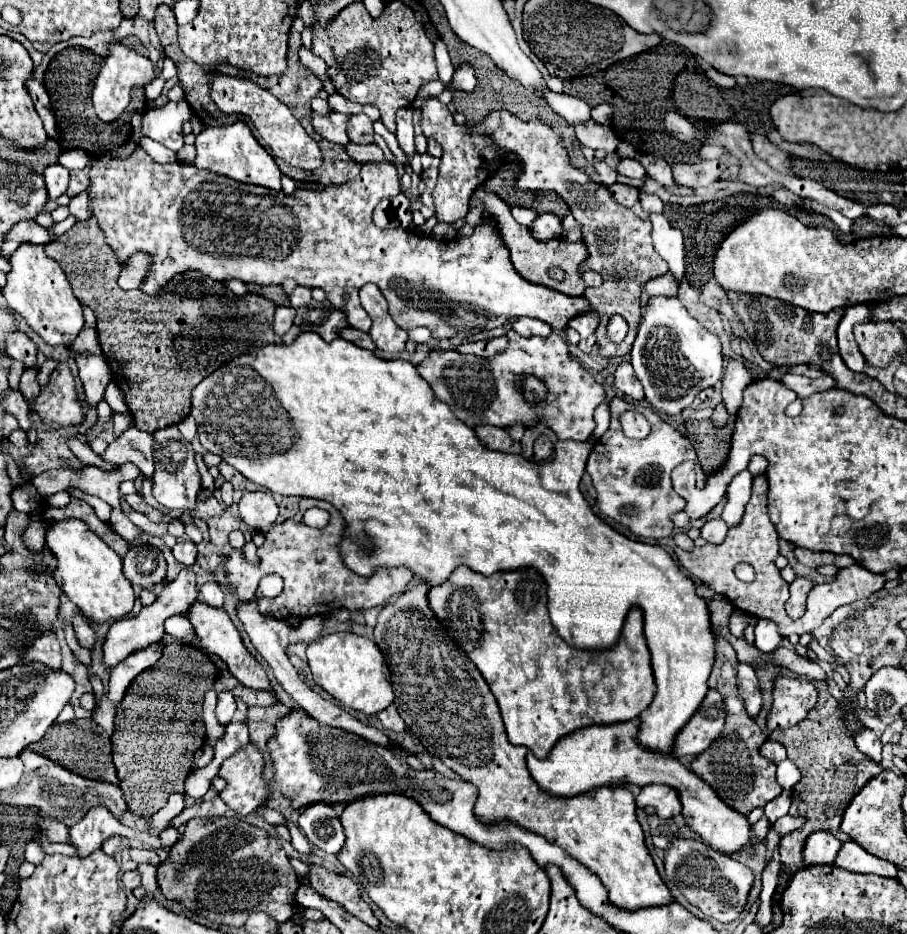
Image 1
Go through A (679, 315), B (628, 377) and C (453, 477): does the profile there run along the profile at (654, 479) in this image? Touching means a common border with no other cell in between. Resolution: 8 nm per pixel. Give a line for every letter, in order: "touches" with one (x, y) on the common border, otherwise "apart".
A: touches (649, 405)
B: touches (628, 399)
C: touches (588, 457)

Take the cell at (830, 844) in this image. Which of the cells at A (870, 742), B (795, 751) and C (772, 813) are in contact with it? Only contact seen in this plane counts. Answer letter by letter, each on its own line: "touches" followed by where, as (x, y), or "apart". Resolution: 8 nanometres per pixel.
A: apart
B: touches (806, 840)
C: apart

